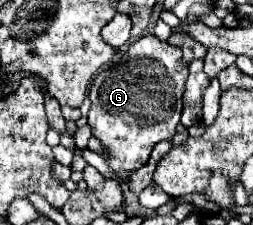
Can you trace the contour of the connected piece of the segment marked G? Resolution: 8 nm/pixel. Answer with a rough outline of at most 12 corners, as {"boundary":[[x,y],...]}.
{"boundary":[[147,34],[89,86],[107,164],[133,174],[181,118],[189,66]]}

